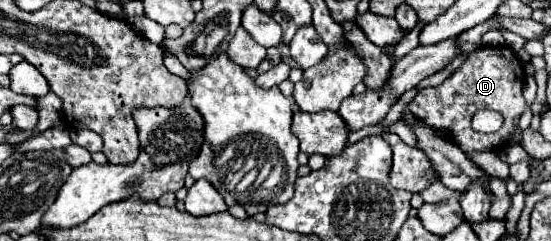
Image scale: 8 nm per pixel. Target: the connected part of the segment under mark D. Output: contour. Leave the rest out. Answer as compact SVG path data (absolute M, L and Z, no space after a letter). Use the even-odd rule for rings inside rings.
M481 46L475 52L471 52L467 60L443 84L433 88L423 88L409 104L409 110L421 122L439 128L443 132L449 132L453 142L463 152L501 150L507 146L513 124L525 110L525 98L521 86L523 80L525 80L523 64L509 46ZM481 108L491 108L501 112L503 126L495 134L479 134L471 128L471 118Z

